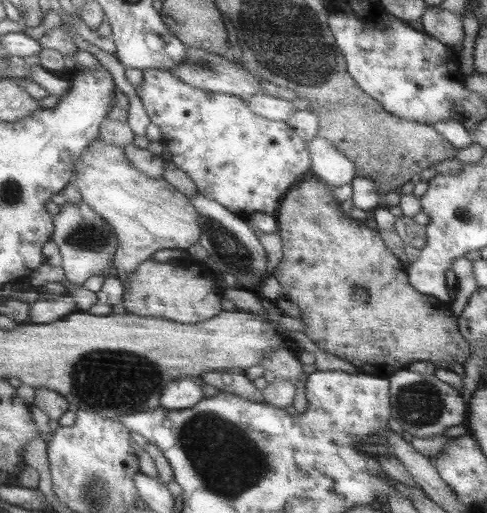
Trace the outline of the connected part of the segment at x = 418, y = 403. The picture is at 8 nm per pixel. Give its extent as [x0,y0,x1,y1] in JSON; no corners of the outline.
[387,367,468,437]

